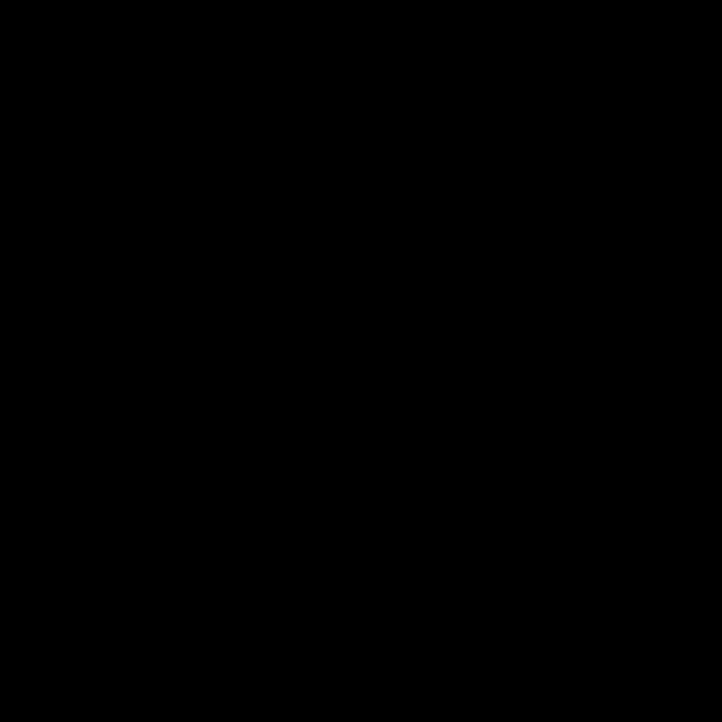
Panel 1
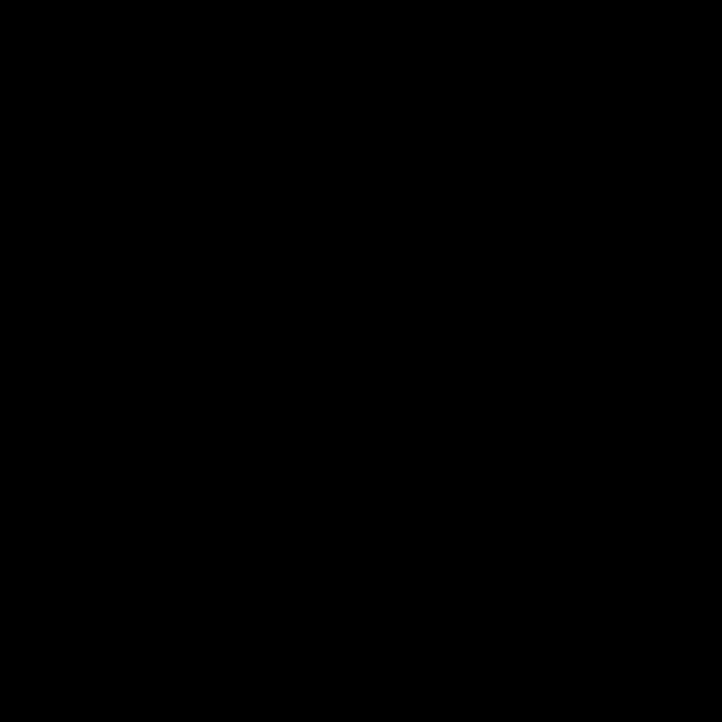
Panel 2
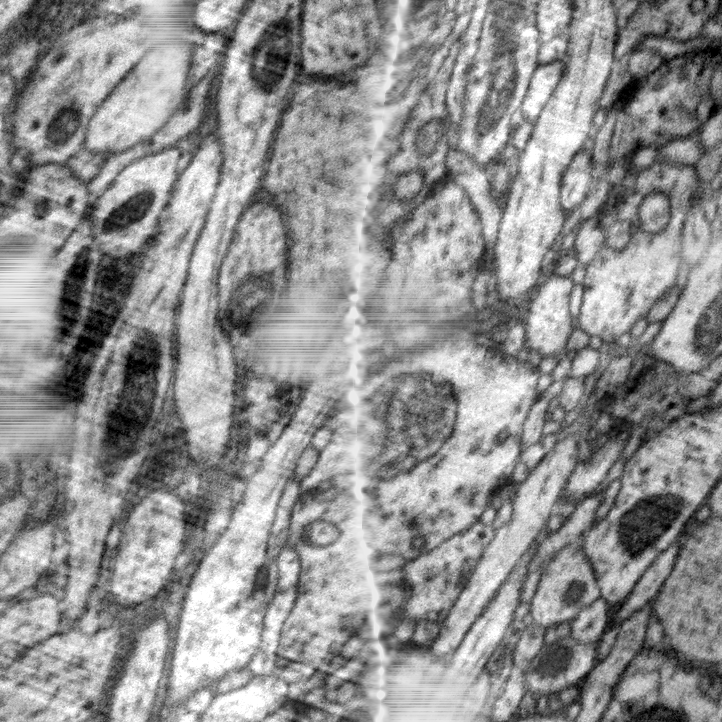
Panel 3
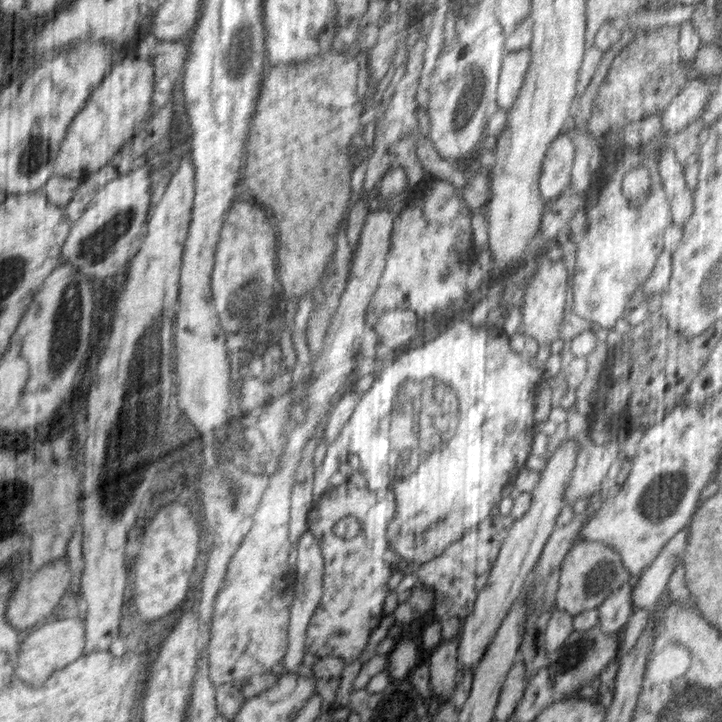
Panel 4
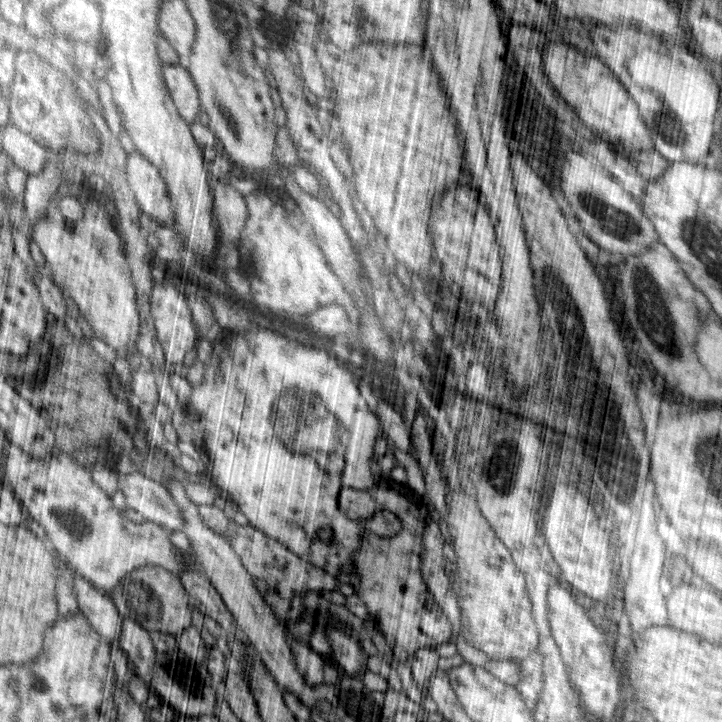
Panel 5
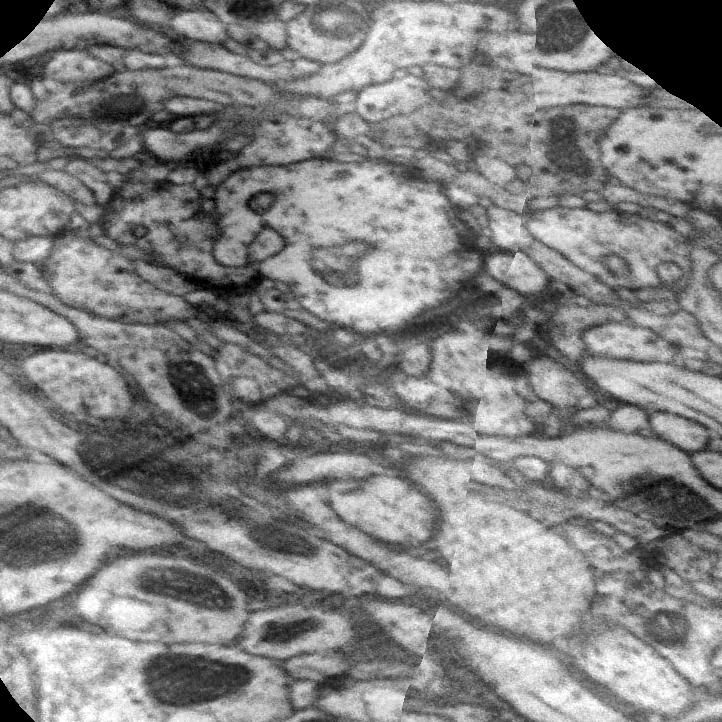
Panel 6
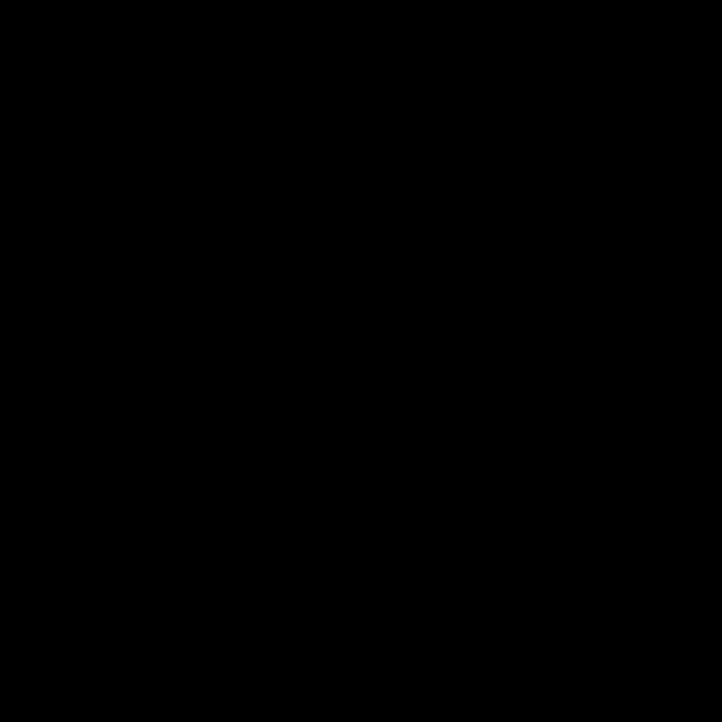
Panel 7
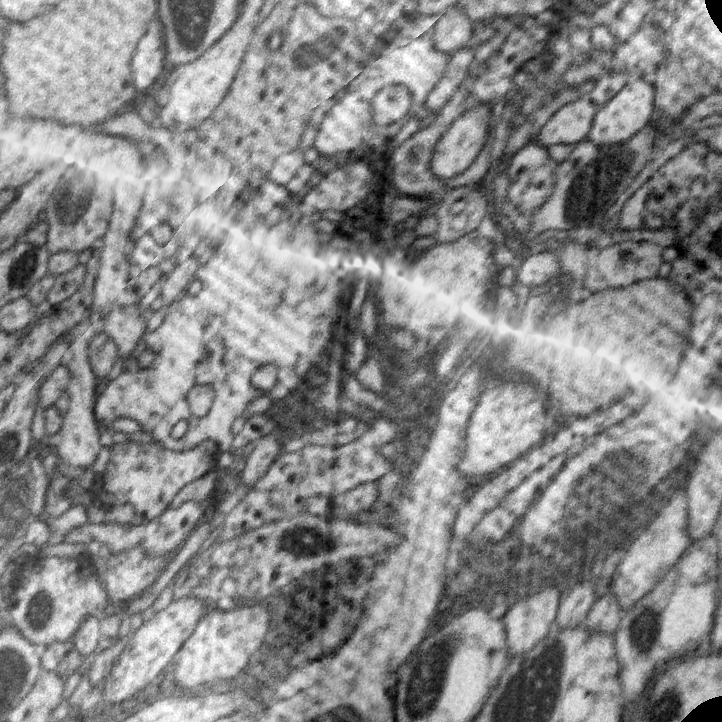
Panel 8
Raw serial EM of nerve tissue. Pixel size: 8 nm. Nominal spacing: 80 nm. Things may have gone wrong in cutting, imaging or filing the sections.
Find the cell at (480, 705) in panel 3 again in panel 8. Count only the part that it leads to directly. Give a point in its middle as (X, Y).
(15, 316)

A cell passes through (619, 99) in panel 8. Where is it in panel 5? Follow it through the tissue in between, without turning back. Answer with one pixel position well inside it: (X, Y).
(175, 26)

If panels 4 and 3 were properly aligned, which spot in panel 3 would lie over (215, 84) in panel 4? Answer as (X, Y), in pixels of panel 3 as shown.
(244, 78)

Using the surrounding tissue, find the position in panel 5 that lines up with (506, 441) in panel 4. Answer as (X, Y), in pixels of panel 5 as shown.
(224, 455)

